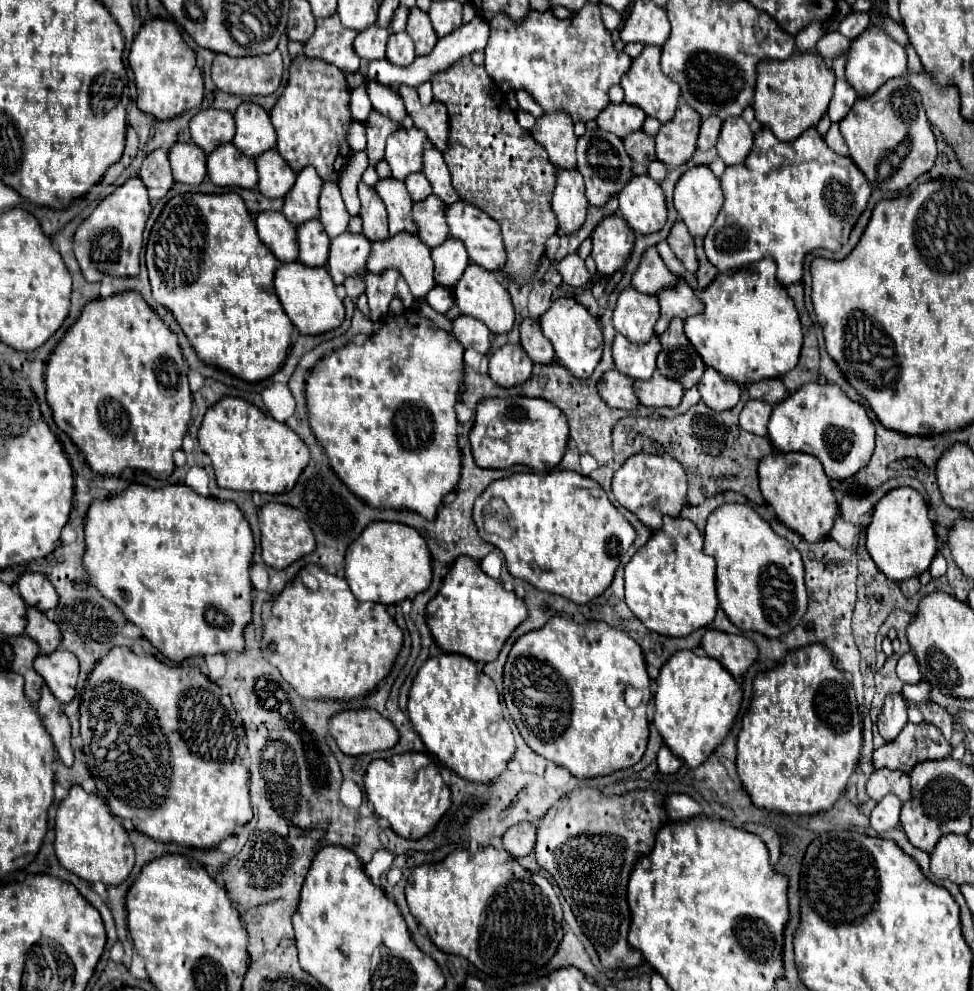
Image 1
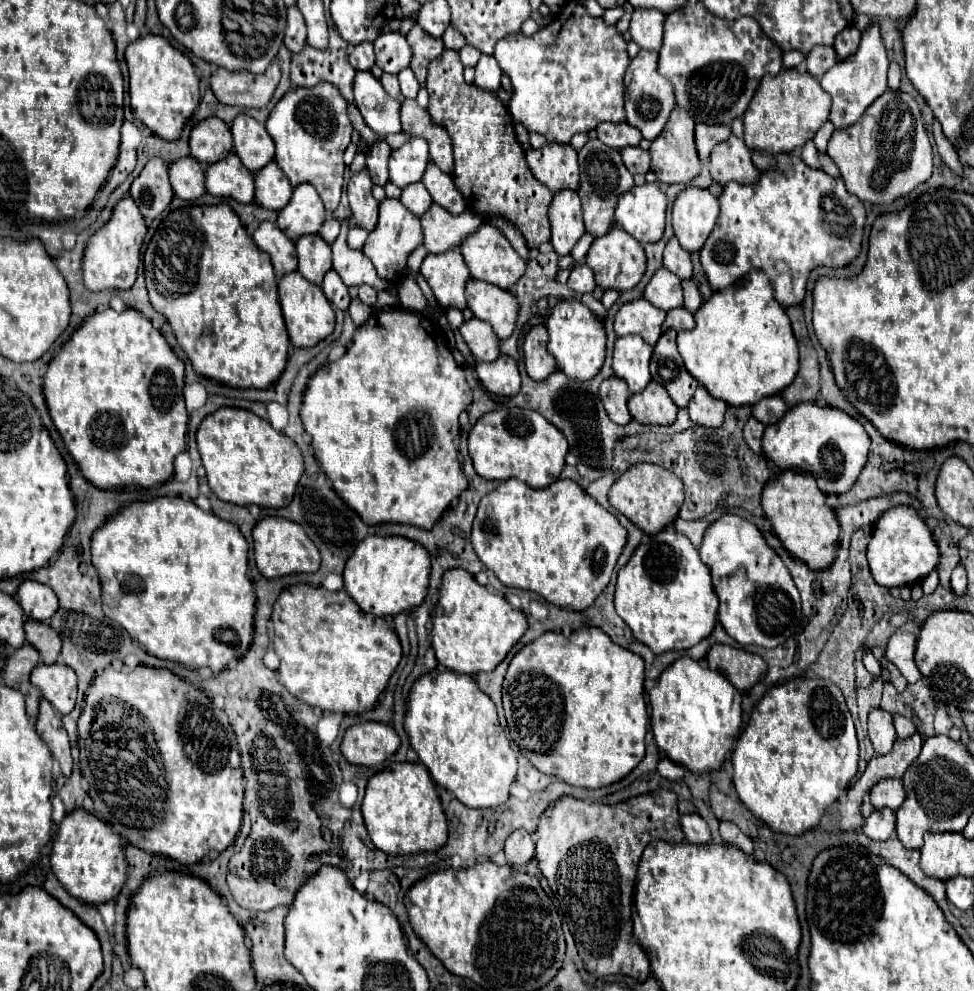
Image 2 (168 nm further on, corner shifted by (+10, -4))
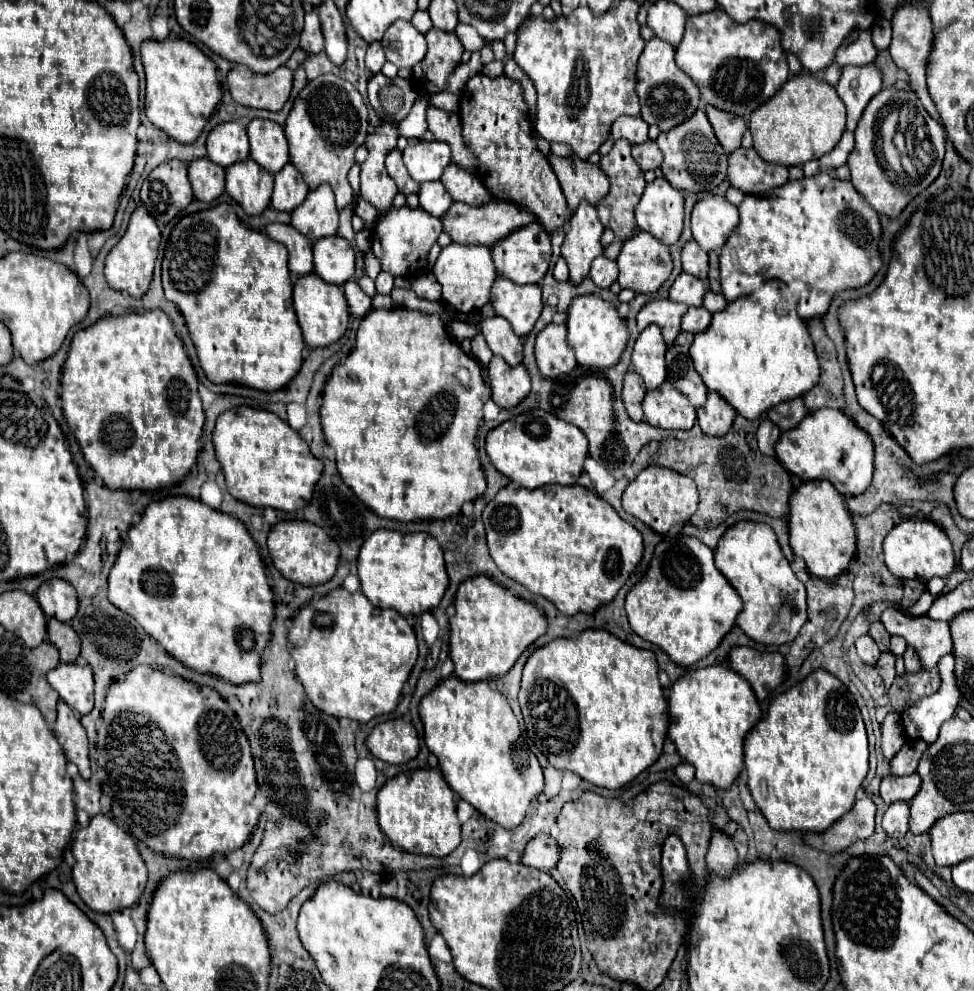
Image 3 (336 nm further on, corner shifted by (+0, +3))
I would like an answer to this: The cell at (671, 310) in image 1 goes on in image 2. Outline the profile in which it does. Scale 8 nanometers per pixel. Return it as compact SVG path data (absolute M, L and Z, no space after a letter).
M686 308L668 310L662 328L664 328L664 330L668 330L668 328L674 328L674 330L692 330L692 328L694 328L692 312L688 312Z

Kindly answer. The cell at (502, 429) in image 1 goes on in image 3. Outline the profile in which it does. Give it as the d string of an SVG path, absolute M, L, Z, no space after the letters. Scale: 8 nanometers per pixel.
M536 409L536 411L528 411L524 415L518 415L512 421L506 421L506 423L498 425L496 429L492 429L486 439L486 451L488 451L494 467L500 473L504 473L510 481L516 481L522 487L536 489L536 487L554 485L554 483L556 485L574 485L578 481L580 473L584 471L584 459L588 457L588 439L580 429L576 429L576 425L556 419L552 413Z

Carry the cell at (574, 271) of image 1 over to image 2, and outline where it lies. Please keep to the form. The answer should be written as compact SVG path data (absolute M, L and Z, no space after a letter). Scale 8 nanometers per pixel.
M578 264L570 270L570 278L568 278L568 288L570 290L576 290L580 294L584 292L592 292L596 282L594 282L594 272L586 266L586 264Z

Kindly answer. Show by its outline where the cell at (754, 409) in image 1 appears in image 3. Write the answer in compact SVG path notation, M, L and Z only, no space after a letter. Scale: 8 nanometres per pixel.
M770 419L762 421L762 425L758 427L758 433L756 433L756 439L758 439L758 447L764 455L774 455L774 445L780 439L780 433L782 431Z

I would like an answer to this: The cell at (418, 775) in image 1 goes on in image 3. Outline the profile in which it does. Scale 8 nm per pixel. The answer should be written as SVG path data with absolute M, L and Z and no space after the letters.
M416 769L396 775L378 791L378 825L390 843L416 855L446 857L460 845L456 795L438 769Z

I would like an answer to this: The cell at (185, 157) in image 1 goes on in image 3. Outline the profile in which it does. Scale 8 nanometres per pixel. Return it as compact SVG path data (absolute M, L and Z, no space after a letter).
M196 159L188 165L188 179L194 189L194 197L198 201L210 203L224 193L226 185L226 171L212 163L210 159Z

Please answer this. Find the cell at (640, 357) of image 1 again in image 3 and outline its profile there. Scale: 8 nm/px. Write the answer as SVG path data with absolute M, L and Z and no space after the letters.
M656 325L644 329L634 343L632 365L644 379L648 391L658 389L666 379L666 363L664 363L666 349L668 345L664 343L662 333Z

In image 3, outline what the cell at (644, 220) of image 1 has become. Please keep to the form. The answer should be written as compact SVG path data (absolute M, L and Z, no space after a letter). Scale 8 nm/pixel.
M654 179L646 185L634 213L638 229L648 231L670 247L684 229L684 195L668 185L668 181Z

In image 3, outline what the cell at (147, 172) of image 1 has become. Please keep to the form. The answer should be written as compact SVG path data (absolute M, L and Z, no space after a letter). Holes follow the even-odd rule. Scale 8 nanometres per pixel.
M168 161L156 167L148 179L142 185L140 199L142 205L148 209L148 213L158 221L158 223L170 223L174 217L178 217L194 199L192 187L188 181L188 165L182 161ZM160 181L168 189L168 197L164 199L162 195L146 195L150 193L150 183Z

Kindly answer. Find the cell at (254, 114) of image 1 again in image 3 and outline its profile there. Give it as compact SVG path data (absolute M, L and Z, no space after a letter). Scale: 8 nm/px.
M254 119L248 125L250 157L270 173L278 173L288 161L288 141L278 123Z

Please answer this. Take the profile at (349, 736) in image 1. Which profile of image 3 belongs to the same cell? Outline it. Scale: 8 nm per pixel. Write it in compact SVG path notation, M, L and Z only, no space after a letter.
M390 719L376 725L366 739L368 749L376 759L392 765L404 765L420 751L420 739L412 723L404 719Z

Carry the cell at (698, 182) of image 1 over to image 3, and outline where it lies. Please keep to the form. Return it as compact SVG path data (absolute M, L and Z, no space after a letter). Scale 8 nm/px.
M708 195L692 211L692 235L704 251L720 249L738 225L738 209L720 195Z

